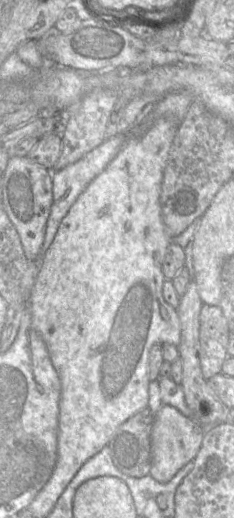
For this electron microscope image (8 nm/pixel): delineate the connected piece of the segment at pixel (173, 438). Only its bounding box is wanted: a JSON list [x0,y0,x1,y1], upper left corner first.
[149,405,203,483]

